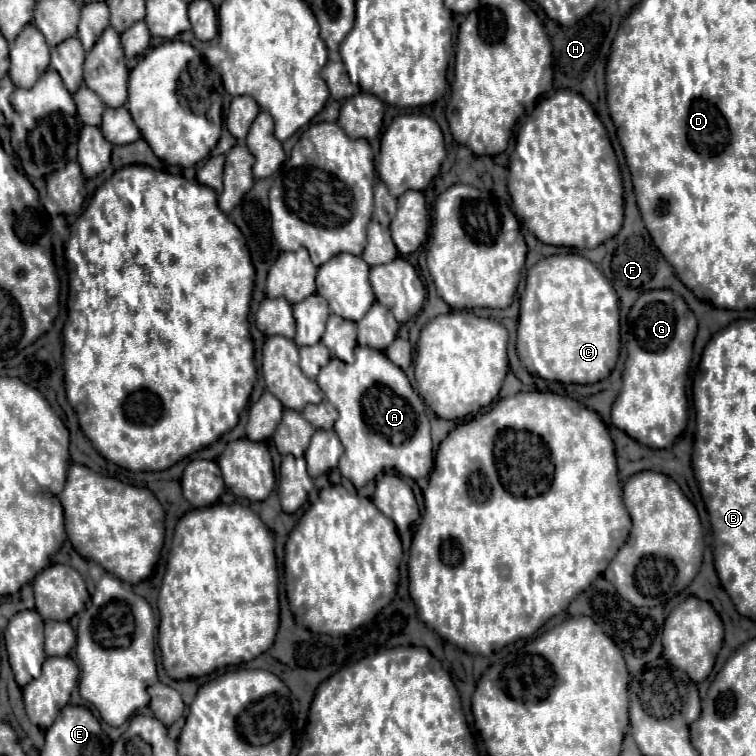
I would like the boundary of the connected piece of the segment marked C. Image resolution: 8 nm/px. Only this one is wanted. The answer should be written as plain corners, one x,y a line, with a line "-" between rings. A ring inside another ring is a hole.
552,255
542,259
540,263
536,263
530,271
528,271
528,279
526,279
526,291
520,297
520,321
518,321
518,339
516,339
516,351
520,361
524,363
524,367
534,373
540,375
542,379
556,379
562,383
598,383
602,379
606,379
612,369
616,367
618,361
618,351
620,351
620,309
618,309
618,295
614,293
614,287
610,285
610,281
606,281
606,277
602,277
602,273
584,257
580,255

